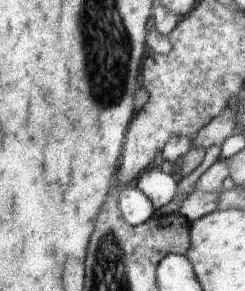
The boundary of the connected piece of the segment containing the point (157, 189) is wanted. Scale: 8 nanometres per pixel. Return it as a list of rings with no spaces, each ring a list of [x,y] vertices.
[[[151,166],[134,183],[152,202],[156,211],[171,202],[178,190],[178,178],[174,169],[166,167]]]

